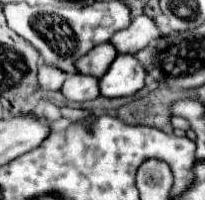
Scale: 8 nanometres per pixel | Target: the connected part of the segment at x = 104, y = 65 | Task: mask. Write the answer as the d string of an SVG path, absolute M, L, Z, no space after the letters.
M102 43L102 45L96 45L90 53L82 55L74 67L76 67L76 73L86 73L100 79L114 59L116 59L116 51L112 43Z

